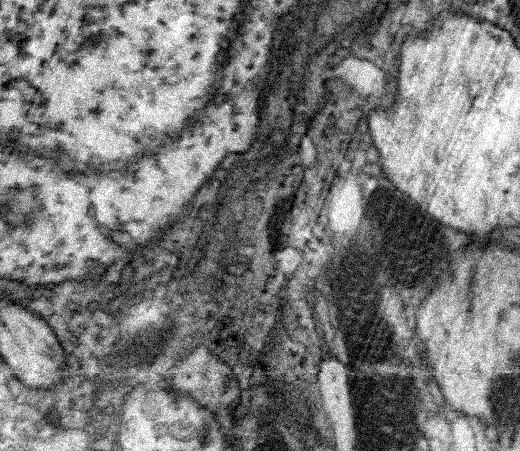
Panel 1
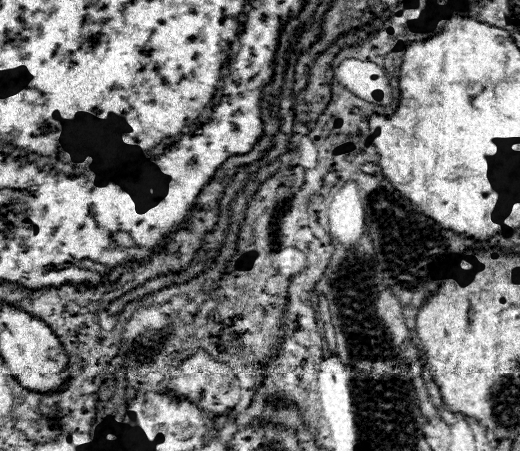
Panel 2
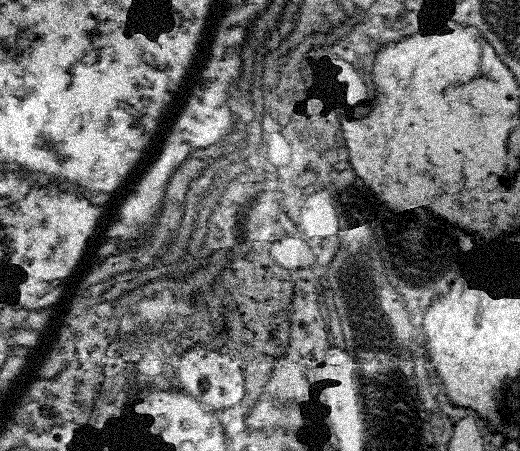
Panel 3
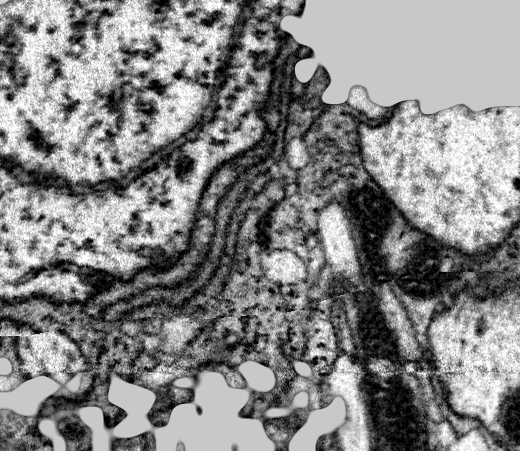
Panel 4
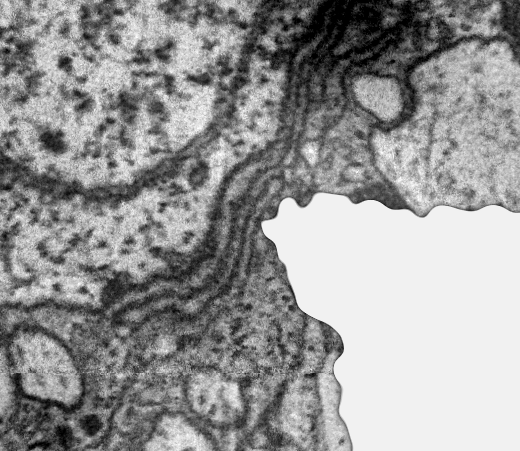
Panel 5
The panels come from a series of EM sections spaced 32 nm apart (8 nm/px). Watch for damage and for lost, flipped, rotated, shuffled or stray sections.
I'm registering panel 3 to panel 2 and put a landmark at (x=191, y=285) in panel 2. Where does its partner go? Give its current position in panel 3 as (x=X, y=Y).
(x=183, y=270)

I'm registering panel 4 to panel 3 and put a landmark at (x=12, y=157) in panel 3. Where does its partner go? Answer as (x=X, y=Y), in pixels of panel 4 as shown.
(x=1, y=148)

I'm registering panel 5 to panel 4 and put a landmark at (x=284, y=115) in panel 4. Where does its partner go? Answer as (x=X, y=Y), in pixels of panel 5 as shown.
(x=296, y=114)

